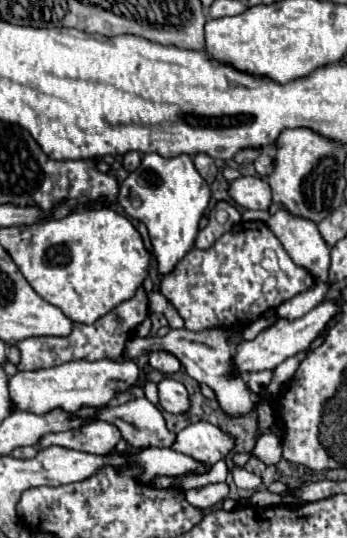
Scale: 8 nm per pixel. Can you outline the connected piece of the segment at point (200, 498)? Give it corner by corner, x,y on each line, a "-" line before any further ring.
208,484
204,488
196,488
196,490
186,492
186,500
198,510
206,510
206,508
222,502
226,496
228,496
226,484

